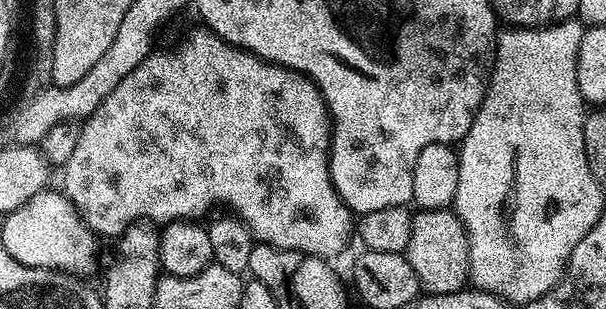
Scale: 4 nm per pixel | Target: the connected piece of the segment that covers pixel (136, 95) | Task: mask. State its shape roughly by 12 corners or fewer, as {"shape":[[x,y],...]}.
{"shape":[[205,28],[81,123],[87,231],[198,220],[334,260],[318,87]]}

